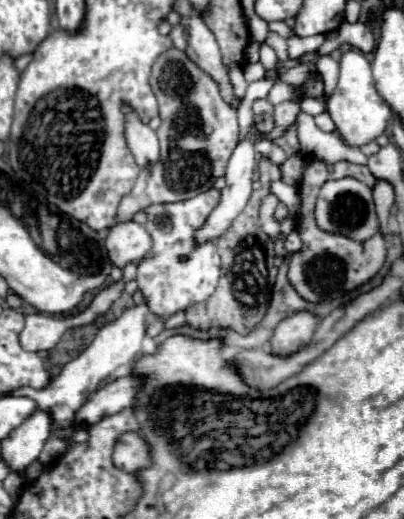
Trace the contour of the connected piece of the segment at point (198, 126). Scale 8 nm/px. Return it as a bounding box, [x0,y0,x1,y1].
[116,49,238,223]

